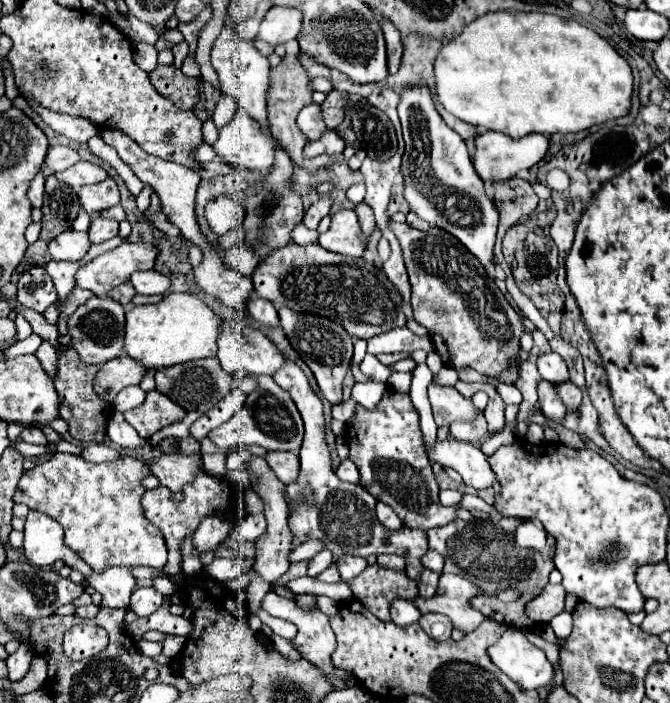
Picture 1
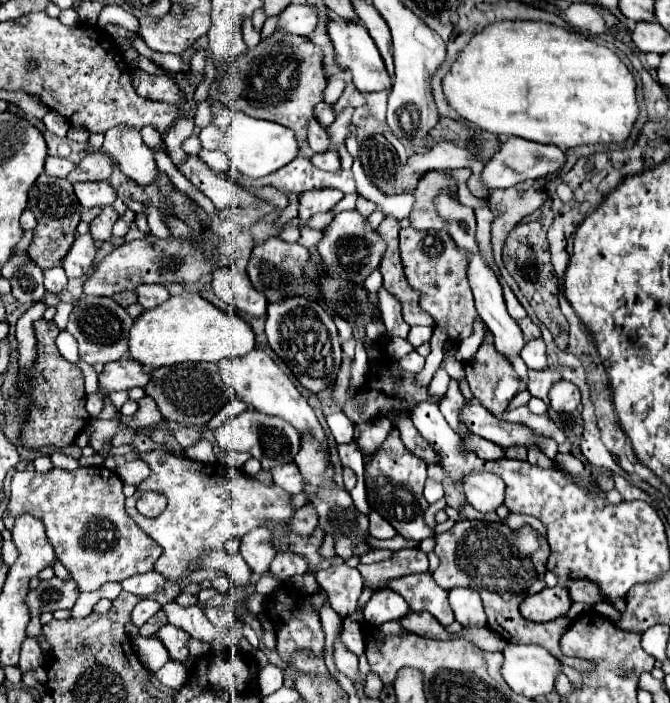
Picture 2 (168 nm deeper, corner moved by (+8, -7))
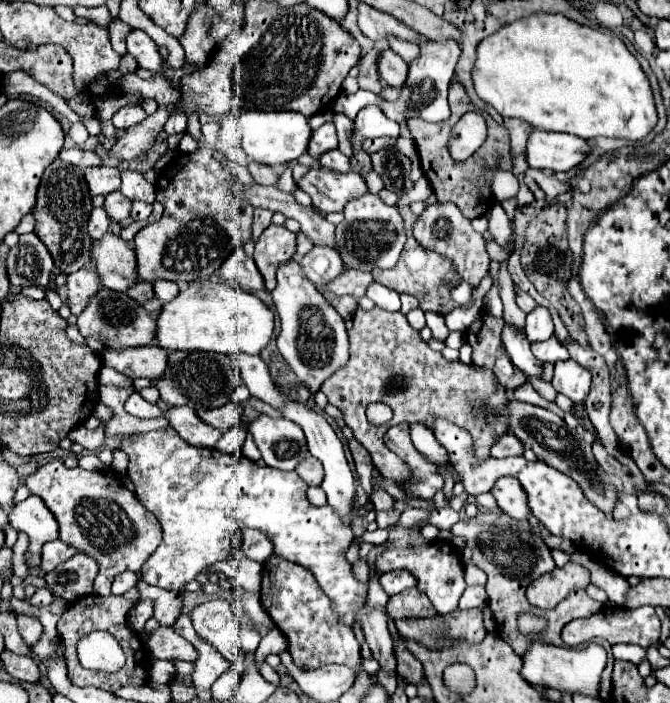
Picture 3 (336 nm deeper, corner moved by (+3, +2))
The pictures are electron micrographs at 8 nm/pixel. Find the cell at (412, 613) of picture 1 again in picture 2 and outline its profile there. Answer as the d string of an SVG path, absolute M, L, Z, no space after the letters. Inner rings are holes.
M384 588L384 590L376 590L372 594L370 602L364 608L364 618L368 624L380 626L388 620L400 620L408 612L410 612L410 608L404 602L404 598L400 594L396 594L394 590Z

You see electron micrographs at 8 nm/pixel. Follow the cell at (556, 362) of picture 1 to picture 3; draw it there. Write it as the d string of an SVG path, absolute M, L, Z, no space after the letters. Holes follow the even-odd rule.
M537 307L535 311L531 311L527 315L525 333L531 343L547 341L549 337L553 337L553 321L551 321L551 315L545 307Z

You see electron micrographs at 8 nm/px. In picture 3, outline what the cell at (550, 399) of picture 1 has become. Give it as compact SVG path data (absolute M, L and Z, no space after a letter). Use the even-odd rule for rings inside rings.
M551 337L549 341L543 341L543 343L531 345L531 351L533 351L533 355L535 355L541 363L557 363L557 361L569 359L567 349L565 349L555 337Z

